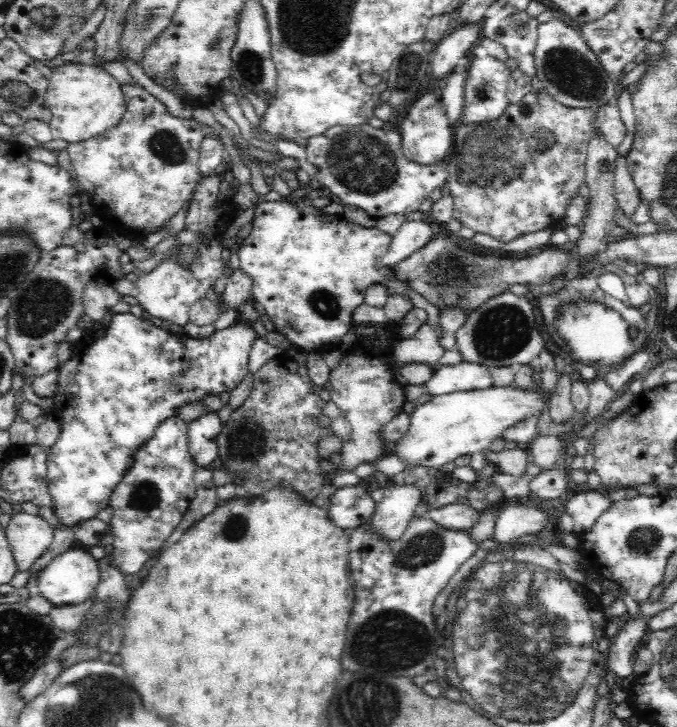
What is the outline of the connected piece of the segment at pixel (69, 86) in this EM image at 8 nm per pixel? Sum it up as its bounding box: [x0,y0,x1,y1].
[45,62,126,145]

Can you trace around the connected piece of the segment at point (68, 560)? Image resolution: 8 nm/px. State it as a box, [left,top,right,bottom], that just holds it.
[36,549,99,606]

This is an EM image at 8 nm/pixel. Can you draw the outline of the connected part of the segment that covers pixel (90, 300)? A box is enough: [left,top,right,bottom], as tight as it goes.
[83,282,139,326]

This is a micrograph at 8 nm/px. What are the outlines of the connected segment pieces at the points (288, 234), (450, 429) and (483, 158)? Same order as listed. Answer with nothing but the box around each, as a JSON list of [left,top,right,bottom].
[[238,186,391,351],[390,347,559,471],[443,90,597,242]]

